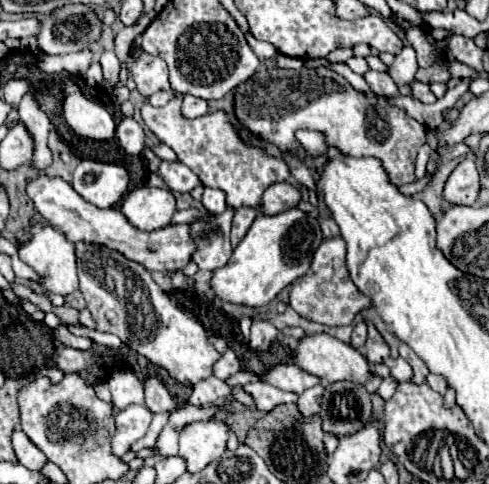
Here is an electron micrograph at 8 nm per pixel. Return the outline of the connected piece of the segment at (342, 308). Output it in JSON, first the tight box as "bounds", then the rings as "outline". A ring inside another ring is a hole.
{"bounds":[289,238,371,326],"outline":[[[329,238],[321,242],[319,250],[313,256],[311,270],[303,278],[295,280],[291,286],[289,304],[299,316],[319,324],[327,324],[327,326],[345,326],[353,322],[357,312],[371,306],[369,298],[361,294],[359,288],[351,282],[351,276],[345,264],[345,254],[347,254],[347,248],[343,238]]]}

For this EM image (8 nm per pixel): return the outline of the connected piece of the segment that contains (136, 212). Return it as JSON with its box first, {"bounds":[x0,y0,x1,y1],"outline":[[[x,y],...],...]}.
{"bounds":[119,188,175,232],"outline":[[[137,188],[133,190],[119,212],[143,232],[169,226],[175,212],[175,198],[167,188]]]}

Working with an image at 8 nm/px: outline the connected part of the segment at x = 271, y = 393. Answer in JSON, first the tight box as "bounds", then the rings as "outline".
{"bounds":[244,383,299,412],"outline":[[[249,383],[244,390],[253,396],[257,409],[265,412],[282,403],[296,403],[299,398],[298,394],[282,391],[267,383]]]}

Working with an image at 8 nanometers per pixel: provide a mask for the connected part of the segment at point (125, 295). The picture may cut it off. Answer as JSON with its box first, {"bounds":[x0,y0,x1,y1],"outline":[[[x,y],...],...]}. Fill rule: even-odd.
{"bounds":[75,242,219,384],"outline":[[[77,242],[75,254],[77,254],[77,274],[81,282],[81,292],[95,320],[97,332],[111,332],[119,336],[123,344],[137,350],[141,356],[145,356],[153,364],[165,368],[169,376],[181,384],[187,384],[187,382],[197,384],[199,380],[205,380],[211,376],[211,366],[219,358],[219,352],[207,342],[203,326],[197,320],[193,320],[189,314],[179,310],[169,300],[169,296],[155,284],[155,280],[149,276],[149,272],[141,264],[131,262],[123,258],[123,254],[109,250],[107,246],[101,246],[101,244],[93,244],[93,242]]]}

